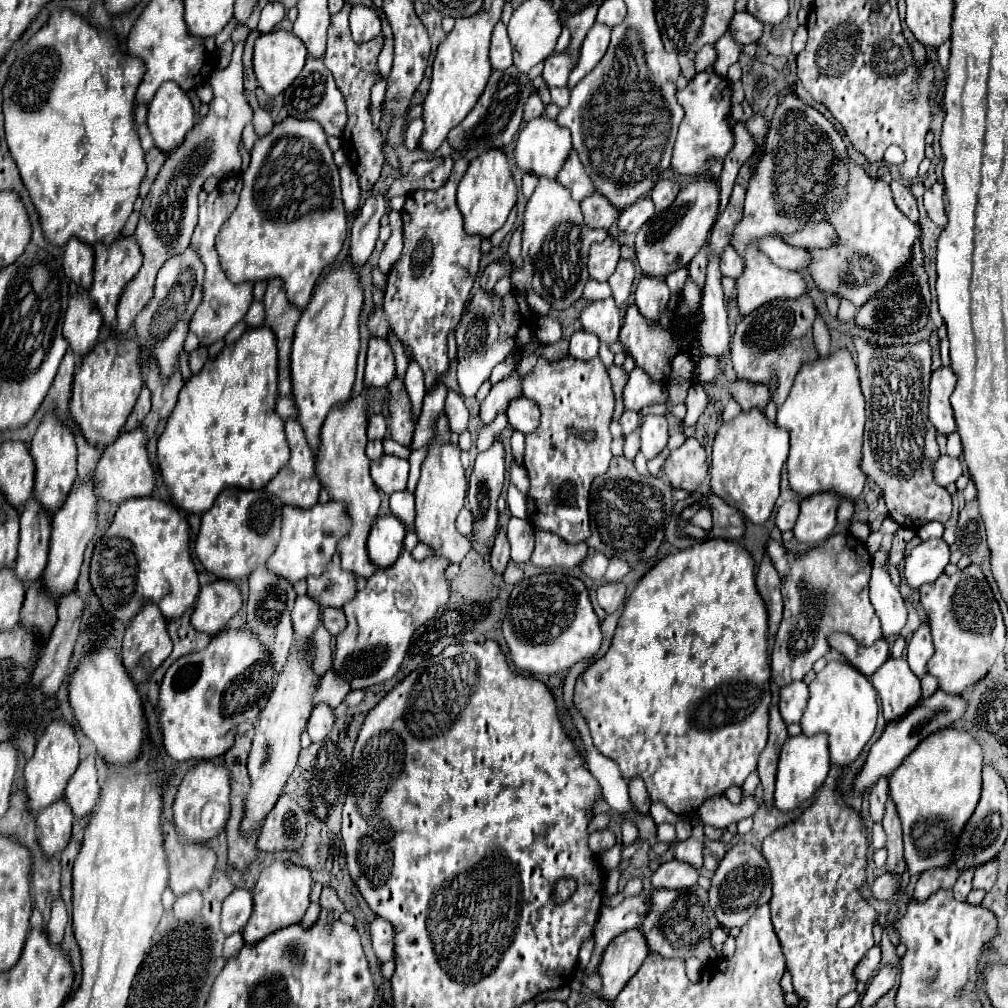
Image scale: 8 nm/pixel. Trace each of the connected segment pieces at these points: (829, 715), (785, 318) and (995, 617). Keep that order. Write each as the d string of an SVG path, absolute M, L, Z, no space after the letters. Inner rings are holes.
M828 661L826 667L816 673L814 681L808 685L810 699L800 719L800 727L804 735L826 733L830 763L846 767L858 759L864 745L870 741L876 729L878 717L878 695L872 681L854 669L854 665L844 661Z
M802 295L798 299L776 299L746 315L736 325L732 337L732 365L736 371L736 379L772 387L770 375L774 375L776 383L772 387L772 401L776 403L776 407L780 407L790 393L798 369L804 363L812 363L818 359L812 341L814 319L816 309L808 295Z
M968 565L954 575L942 575L936 583L920 587L920 601L932 627L934 655L926 669L938 679L944 693L964 695L986 677L998 653L1004 649L1006 629L1002 613L980 567Z

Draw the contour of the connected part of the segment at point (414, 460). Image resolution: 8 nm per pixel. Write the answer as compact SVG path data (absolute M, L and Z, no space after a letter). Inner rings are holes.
M425 445L424 447L413 450L410 453L410 479L408 479L408 489L410 489L410 491L414 491L414 487L417 486L420 477L421 465L427 455L427 450L428 446Z

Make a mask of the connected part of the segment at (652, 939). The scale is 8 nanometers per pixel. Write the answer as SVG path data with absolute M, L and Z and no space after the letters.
M702 887L690 889L654 889L650 893L650 911L640 923L640 931L650 947L650 951L662 957L688 959L692 955L700 957L704 963L714 961L718 955L710 943L710 931L716 927L712 909L708 907L708 895Z

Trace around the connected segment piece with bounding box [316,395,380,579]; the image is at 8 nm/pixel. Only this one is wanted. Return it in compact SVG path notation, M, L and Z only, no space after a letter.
M352 397L346 405L334 407L322 427L322 447L316 453L316 473L320 477L320 483L328 489L330 497L334 501L340 501L346 505L346 515L350 519L348 533L338 541L338 553L342 559L342 569L368 579L378 571L378 567L370 561L366 539L370 533L370 527L376 519L380 497L378 489L370 477L370 459L366 457L366 423L368 423L368 411L366 411L366 397Z

